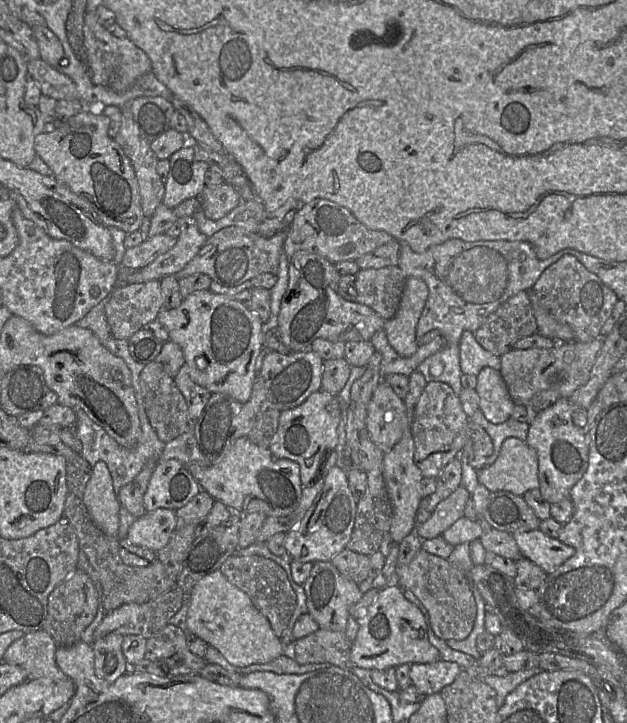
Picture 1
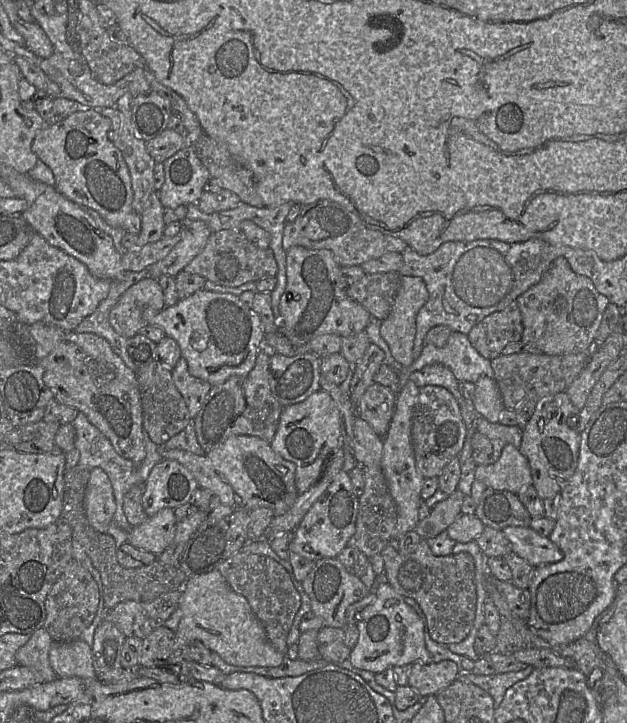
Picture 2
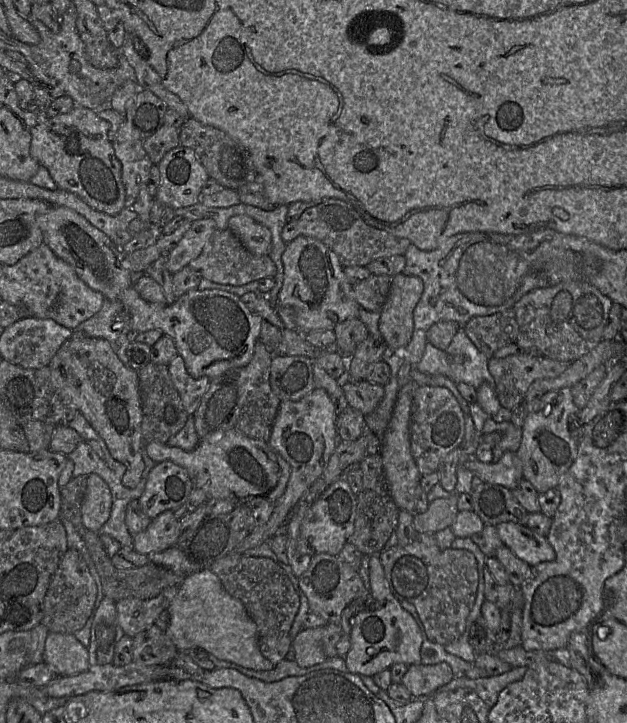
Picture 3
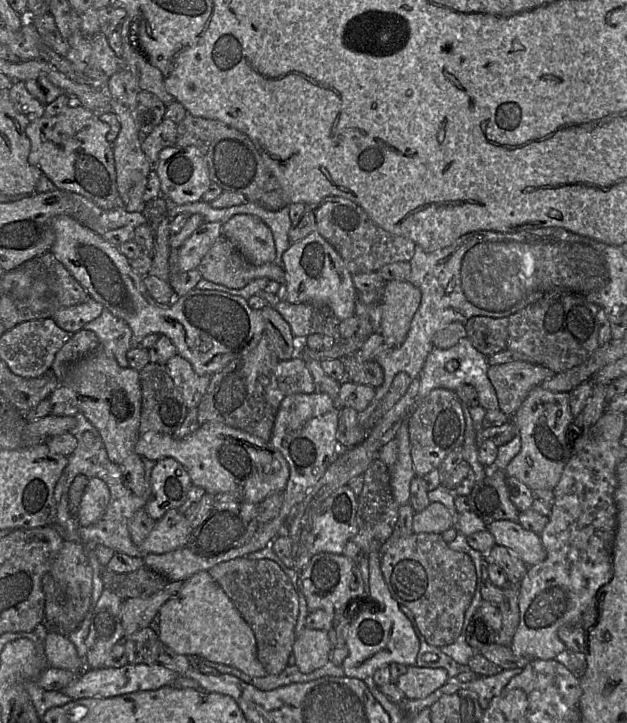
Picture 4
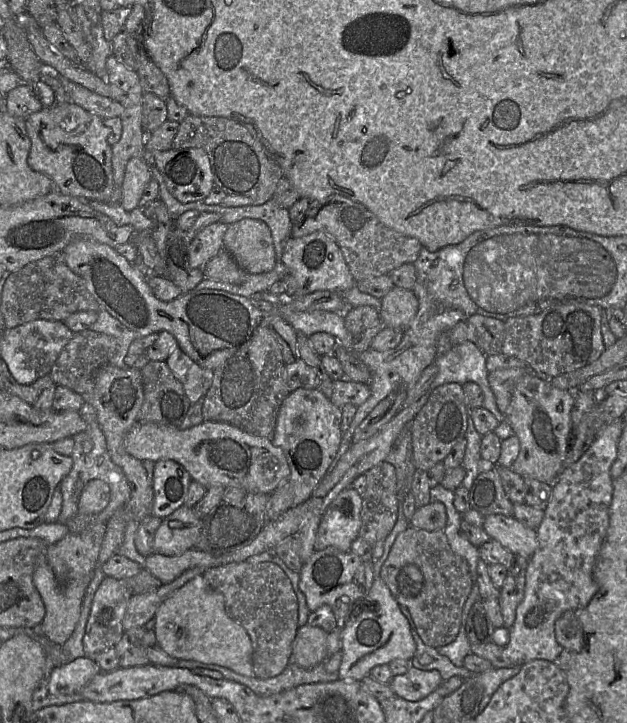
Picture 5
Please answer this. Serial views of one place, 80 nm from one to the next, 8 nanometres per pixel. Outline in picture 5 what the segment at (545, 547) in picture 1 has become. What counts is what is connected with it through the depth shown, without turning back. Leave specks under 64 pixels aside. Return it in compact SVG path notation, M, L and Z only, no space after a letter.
M485 516L482 528L491 539L497 540L514 555L530 558L537 549L536 530L523 525L513 516Z

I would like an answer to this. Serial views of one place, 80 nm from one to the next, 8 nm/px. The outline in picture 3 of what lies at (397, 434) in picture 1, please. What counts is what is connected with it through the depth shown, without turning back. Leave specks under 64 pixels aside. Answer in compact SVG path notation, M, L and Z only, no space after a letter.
M362 380L342 381L342 390L348 405L363 415L372 413L384 397L384 387Z

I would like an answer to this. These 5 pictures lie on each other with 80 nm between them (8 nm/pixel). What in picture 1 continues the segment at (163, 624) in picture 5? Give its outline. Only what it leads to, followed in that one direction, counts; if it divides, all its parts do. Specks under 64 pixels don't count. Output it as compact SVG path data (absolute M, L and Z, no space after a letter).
M221 570L201 578L187 596L187 632L201 638L214 647L232 665L243 668L253 664L268 663L283 654L284 646L277 637L268 619L253 605L249 597L230 583Z

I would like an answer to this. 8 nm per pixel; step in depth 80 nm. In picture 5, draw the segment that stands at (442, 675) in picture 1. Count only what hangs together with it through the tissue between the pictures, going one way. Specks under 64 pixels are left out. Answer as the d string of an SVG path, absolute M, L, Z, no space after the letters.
M412 666L405 674L393 676L389 685L395 696L417 702L431 694L442 683L443 679L438 670L425 671Z

